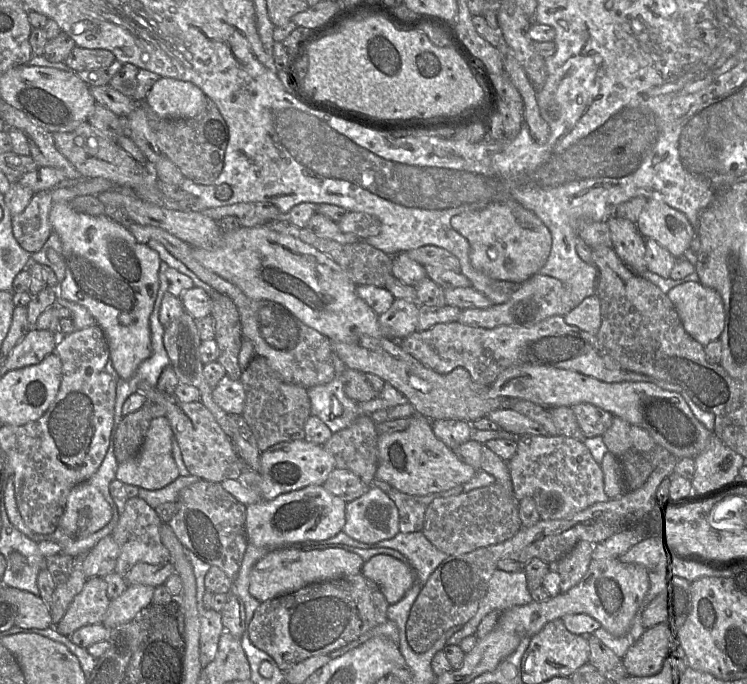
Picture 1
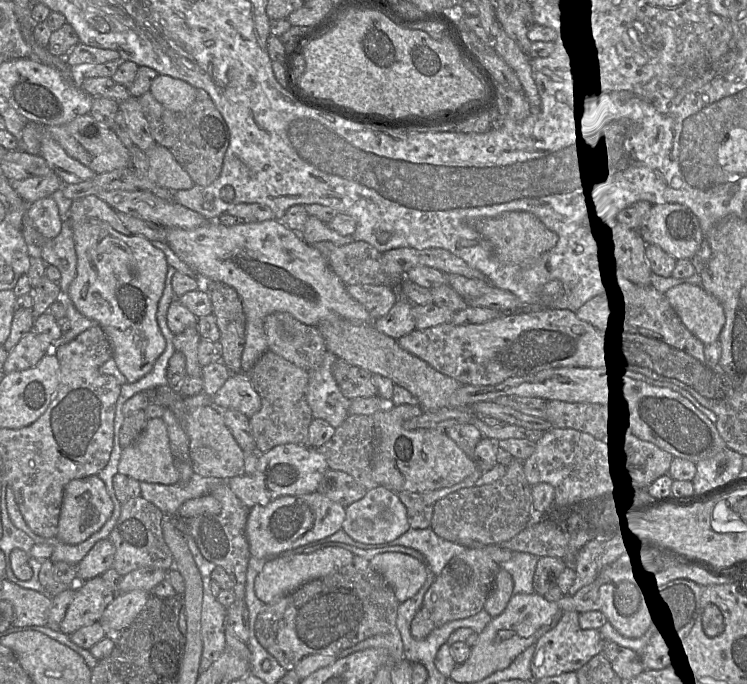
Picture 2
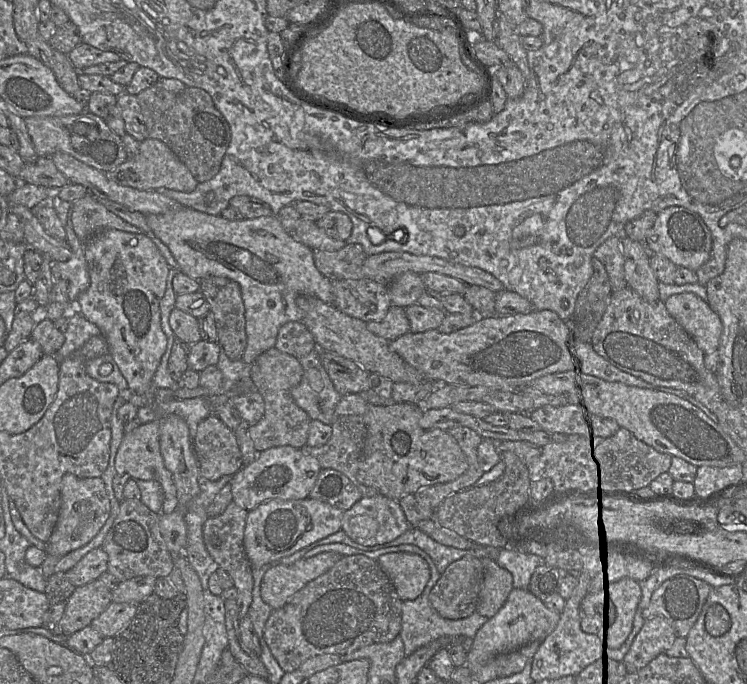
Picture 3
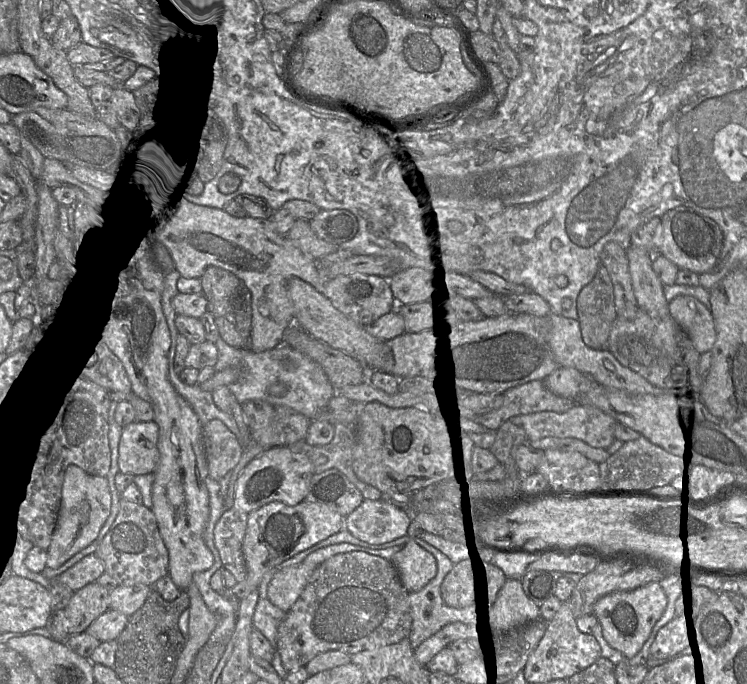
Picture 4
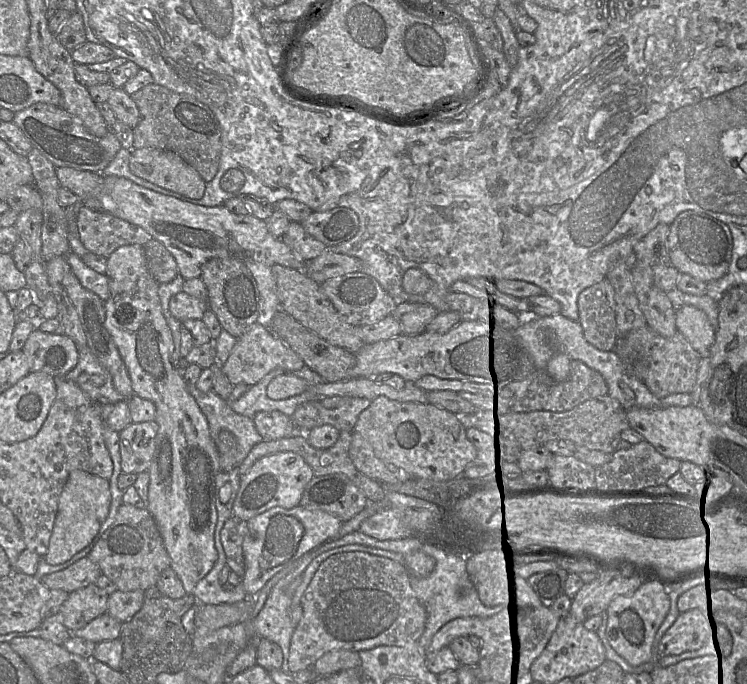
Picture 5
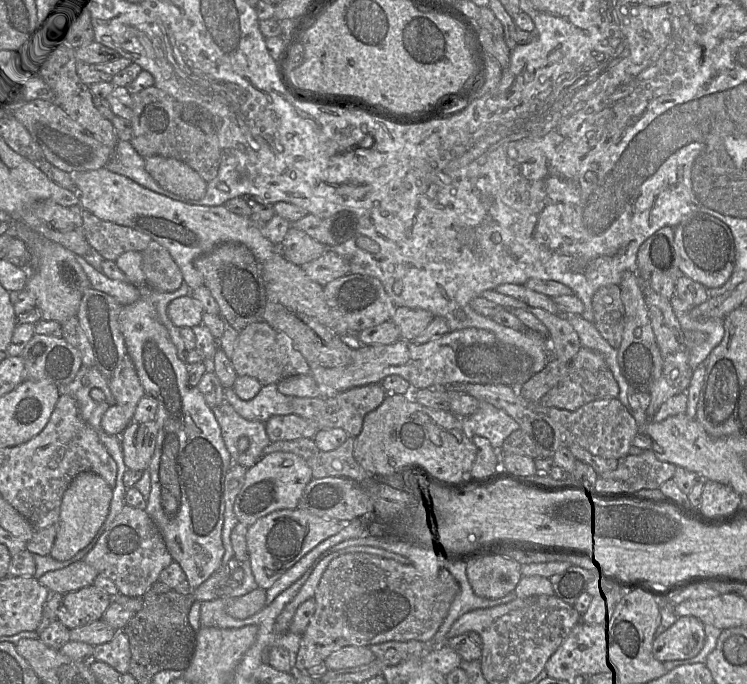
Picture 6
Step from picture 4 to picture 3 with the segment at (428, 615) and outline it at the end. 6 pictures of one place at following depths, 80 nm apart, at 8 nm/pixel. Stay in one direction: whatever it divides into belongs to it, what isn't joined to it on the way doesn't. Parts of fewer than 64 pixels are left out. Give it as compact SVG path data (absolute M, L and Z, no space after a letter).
M429 563L428 565L430 567L431 576L422 594L414 600L403 601L402 604L402 624L399 635L404 644L406 656L411 655L420 647L441 637L464 635L466 637L473 638L478 629L488 619L476 611L470 616L460 619L447 619L441 617L432 607L429 601L429 594L442 574L437 570L434 563Z

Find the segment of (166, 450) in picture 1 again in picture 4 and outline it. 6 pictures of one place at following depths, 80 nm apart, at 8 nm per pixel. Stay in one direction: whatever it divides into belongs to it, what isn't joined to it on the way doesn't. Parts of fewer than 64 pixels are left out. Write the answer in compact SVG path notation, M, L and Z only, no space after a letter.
M154 420L134 421L123 427L118 448L119 472L134 476L153 473L160 459L158 436L159 427Z

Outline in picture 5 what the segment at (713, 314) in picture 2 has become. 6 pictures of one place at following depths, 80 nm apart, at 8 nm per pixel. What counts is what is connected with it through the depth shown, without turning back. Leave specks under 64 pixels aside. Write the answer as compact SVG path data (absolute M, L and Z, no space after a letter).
M691 305L676 310L676 327L699 353L708 353L715 341L715 329L705 312Z

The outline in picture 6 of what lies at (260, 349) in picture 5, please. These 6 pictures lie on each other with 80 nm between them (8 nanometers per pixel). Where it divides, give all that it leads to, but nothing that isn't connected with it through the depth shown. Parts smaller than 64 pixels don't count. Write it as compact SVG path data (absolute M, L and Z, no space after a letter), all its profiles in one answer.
M255 321L239 332L231 362L238 376L251 376L262 386L277 384L291 376L310 373L307 361L293 347L291 340L265 321Z

